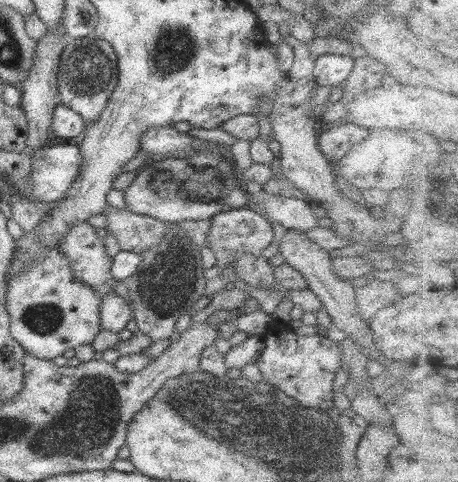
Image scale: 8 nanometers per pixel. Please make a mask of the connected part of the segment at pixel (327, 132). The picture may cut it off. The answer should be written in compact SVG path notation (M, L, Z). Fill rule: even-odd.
M346 123L334 128L321 128L317 138L320 152L330 161L340 160L350 150L352 145L362 142L364 132L354 124Z

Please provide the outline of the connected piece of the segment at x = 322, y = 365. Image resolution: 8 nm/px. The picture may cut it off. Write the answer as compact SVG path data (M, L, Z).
M273 321L262 336L264 350L256 364L263 380L292 398L294 404L326 411L334 408L332 381L342 362L341 343L331 341L325 333L300 336L282 321Z

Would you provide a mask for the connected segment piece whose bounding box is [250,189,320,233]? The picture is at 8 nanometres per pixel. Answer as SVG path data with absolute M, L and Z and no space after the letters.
M262 189L260 193L250 196L251 207L257 211L260 208L266 216L279 222L287 229L294 228L302 233L319 226L320 220L312 212L310 205L304 199L270 195Z

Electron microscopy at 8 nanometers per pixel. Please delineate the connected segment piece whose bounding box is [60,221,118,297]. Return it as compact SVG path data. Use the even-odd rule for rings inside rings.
M78 221L76 225L72 225L62 239L60 251L71 261L76 281L89 284L100 297L115 290L118 280L114 280L111 274L113 258L107 254L103 239L96 234L90 223Z

